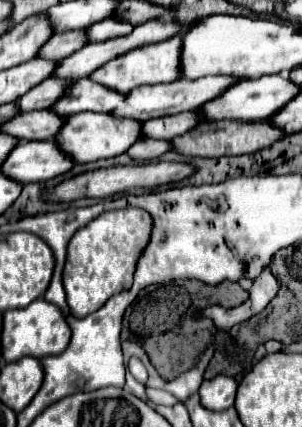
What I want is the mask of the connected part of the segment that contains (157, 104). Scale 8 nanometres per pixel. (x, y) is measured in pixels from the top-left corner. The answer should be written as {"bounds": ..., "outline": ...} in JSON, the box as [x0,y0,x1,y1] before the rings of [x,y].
{"bounds":[110,77,238,121],"outline":[[[202,77],[202,79],[194,79],[194,81],[178,79],[178,81],[172,81],[170,85],[142,85],[142,89],[132,89],[130,93],[126,93],[126,101],[122,101],[122,105],[118,105],[118,109],[114,109],[114,113],[110,113],[110,115],[112,117],[130,117],[136,121],[148,121],[148,119],[156,119],[156,117],[182,113],[182,111],[196,111],[200,105],[216,99],[226,87],[234,85],[236,81],[238,81],[236,77]]]}

